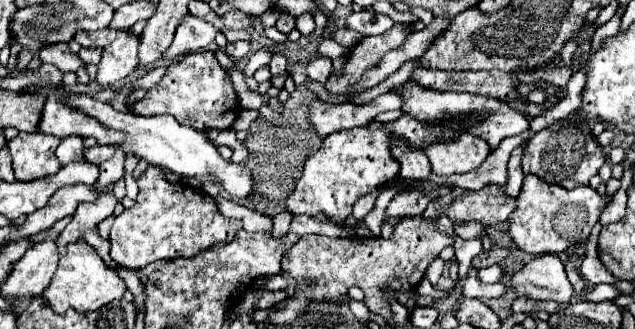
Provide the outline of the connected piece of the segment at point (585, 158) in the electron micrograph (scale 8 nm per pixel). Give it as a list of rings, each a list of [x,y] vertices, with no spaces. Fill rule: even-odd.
[[[567,117],[559,119],[553,125],[545,127],[543,131],[535,133],[523,151],[521,167],[523,173],[537,175],[539,179],[561,185],[565,189],[575,189],[579,185],[587,185],[593,175],[601,169],[601,165],[607,161],[607,153],[601,149],[597,139],[591,133],[591,123],[587,119],[579,117]]]

